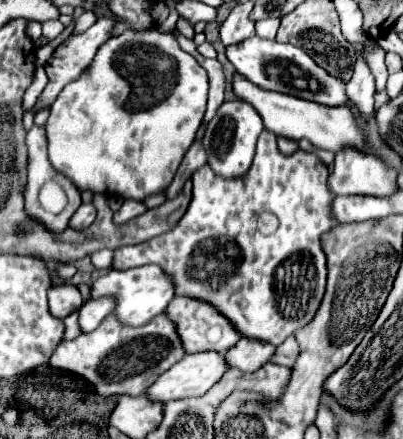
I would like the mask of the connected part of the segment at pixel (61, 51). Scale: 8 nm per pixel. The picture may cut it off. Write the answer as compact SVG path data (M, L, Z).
M99 17L97 23L91 25L87 31L83 31L83 33L71 33L71 35L53 51L51 59L45 63L45 71L47 71L49 83L47 83L47 87L43 89L43 93L39 95L33 113L39 113L41 109L49 107L49 105L55 101L55 97L59 95L59 91L61 91L67 83L75 81L75 79L83 73L83 69L87 69L87 65L91 65L91 61L93 61L93 57L95 57L95 51L99 49L99 45L101 45L103 41L107 41L107 39L111 37L111 29L113 29L113 27L115 27L115 19L113 19L113 17Z

